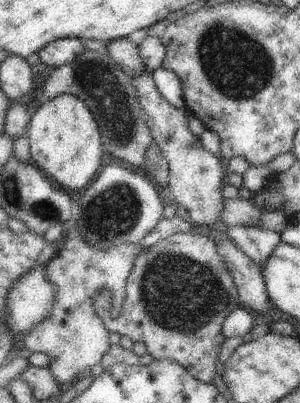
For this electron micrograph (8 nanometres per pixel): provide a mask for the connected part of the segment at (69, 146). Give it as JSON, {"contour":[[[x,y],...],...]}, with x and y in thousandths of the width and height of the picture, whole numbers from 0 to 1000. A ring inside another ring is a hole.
{"contour":[[[213,231],[140,253],[103,283],[87,335],[100,357],[100,397],[193,464],[257,486],[307,454],[340,402],[347,362],[330,303],[263,238]]]}

